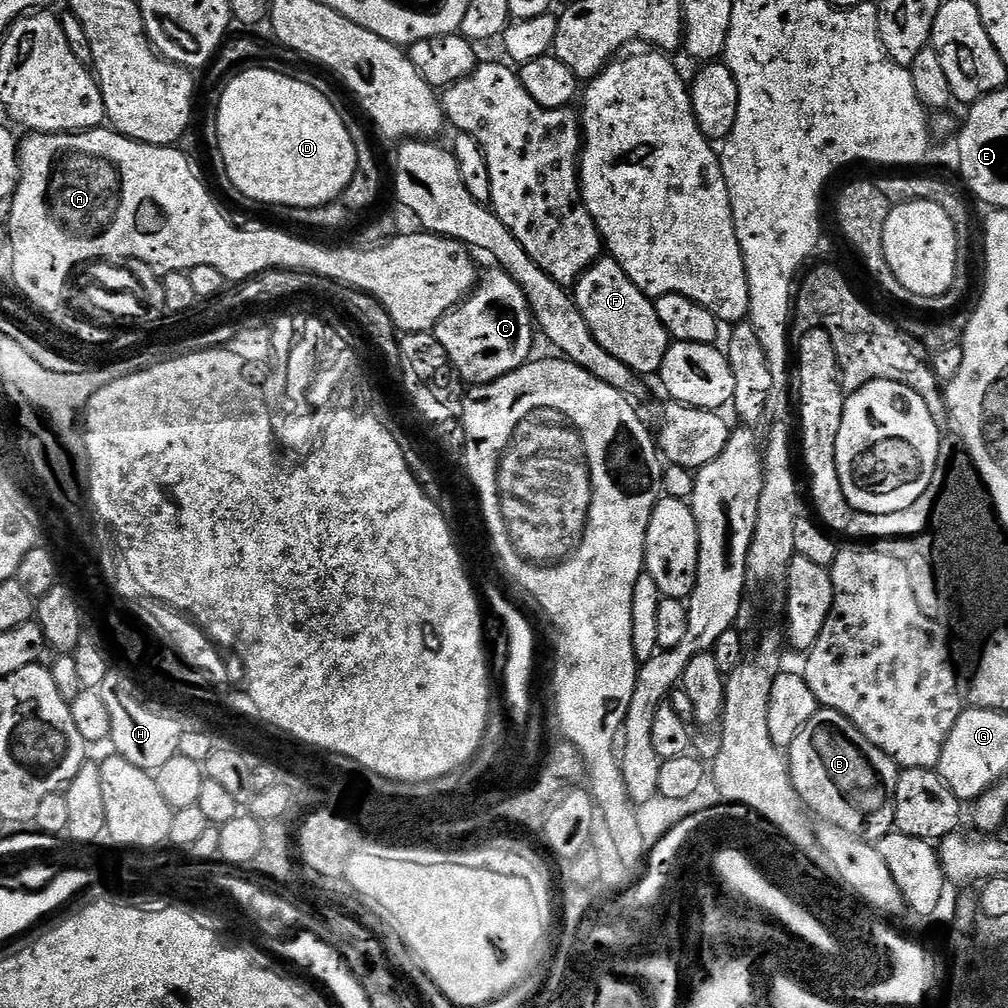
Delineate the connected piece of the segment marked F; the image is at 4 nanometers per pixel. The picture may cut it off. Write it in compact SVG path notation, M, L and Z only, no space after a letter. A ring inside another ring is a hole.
M601 258L576 281L574 285L574 299L578 310L582 310L582 318L586 318L586 326L590 326L590 334L598 338L598 346L609 354L614 354L618 362L626 362L630 370L634 370L641 378L655 377L659 373L662 362L668 353L670 337L666 326L658 318L655 303L622 270L618 261L611 258Z

